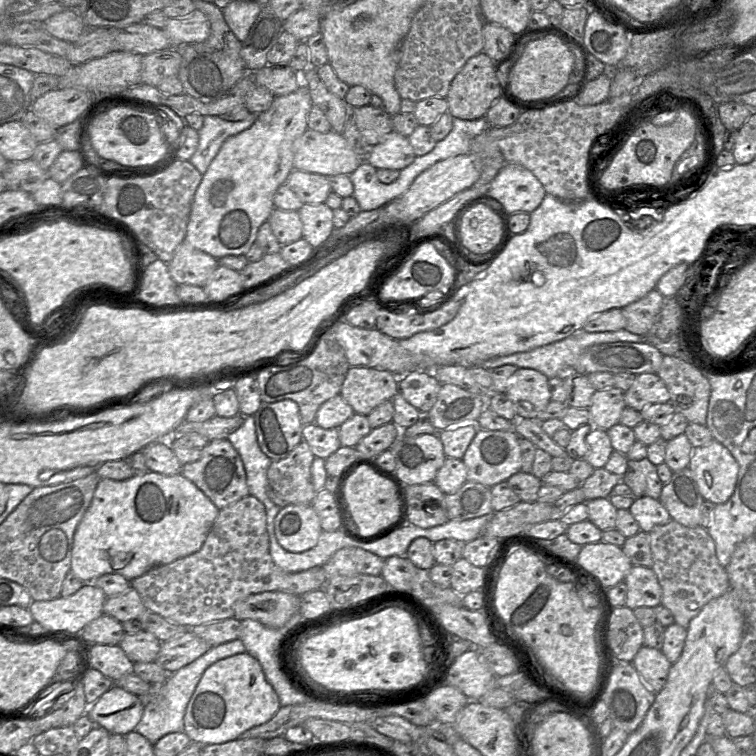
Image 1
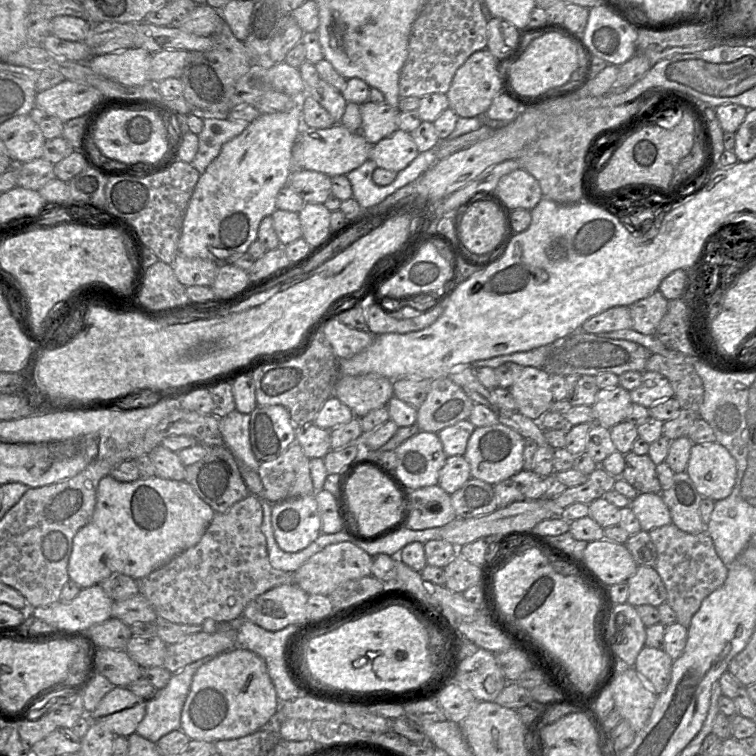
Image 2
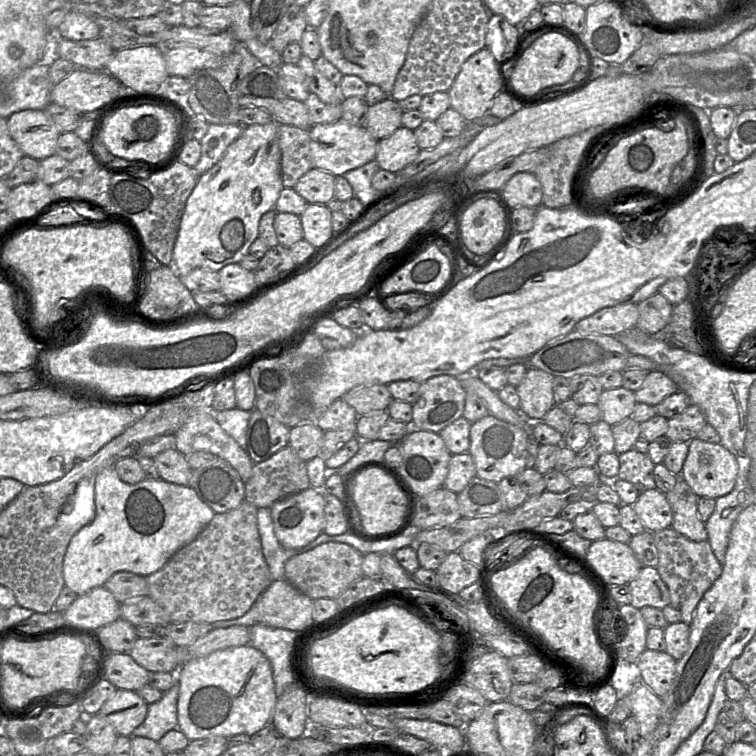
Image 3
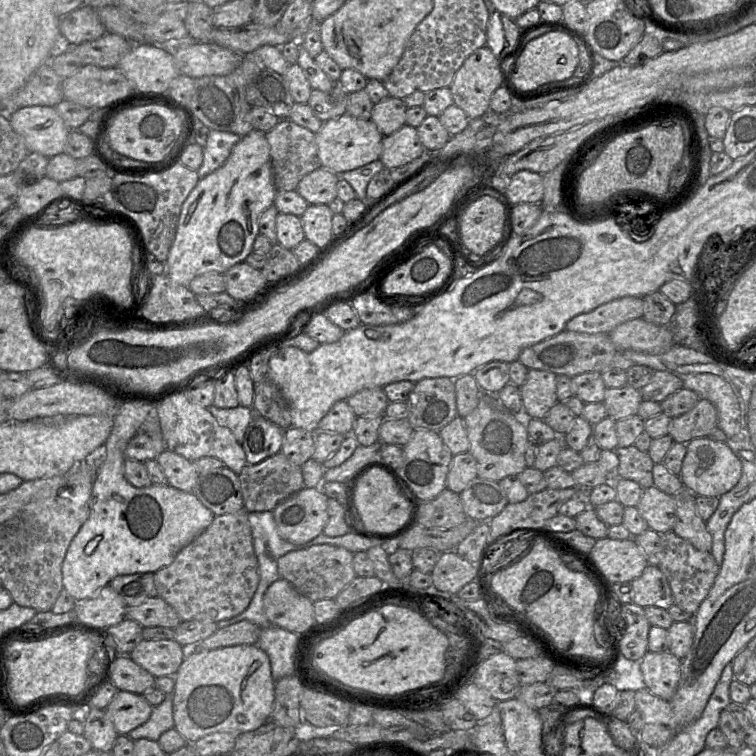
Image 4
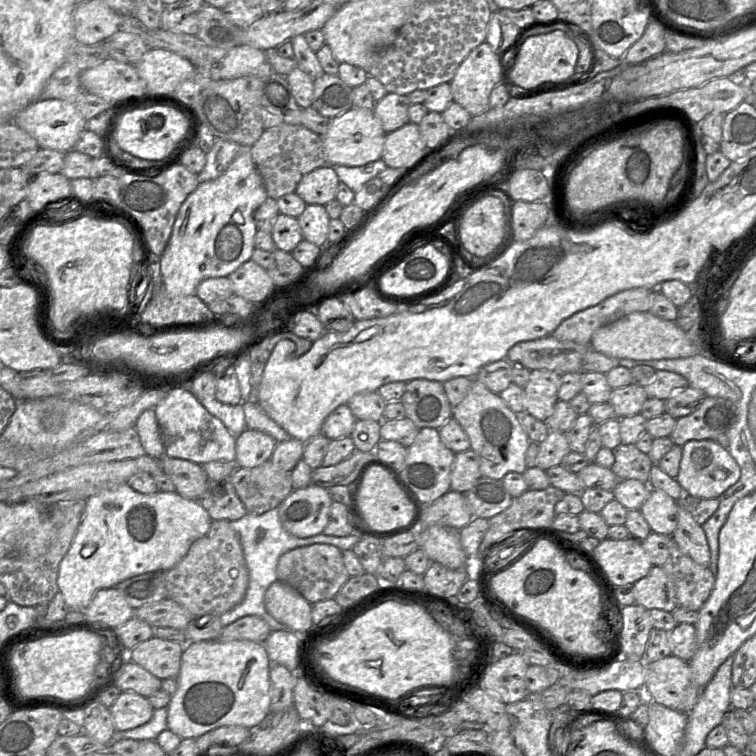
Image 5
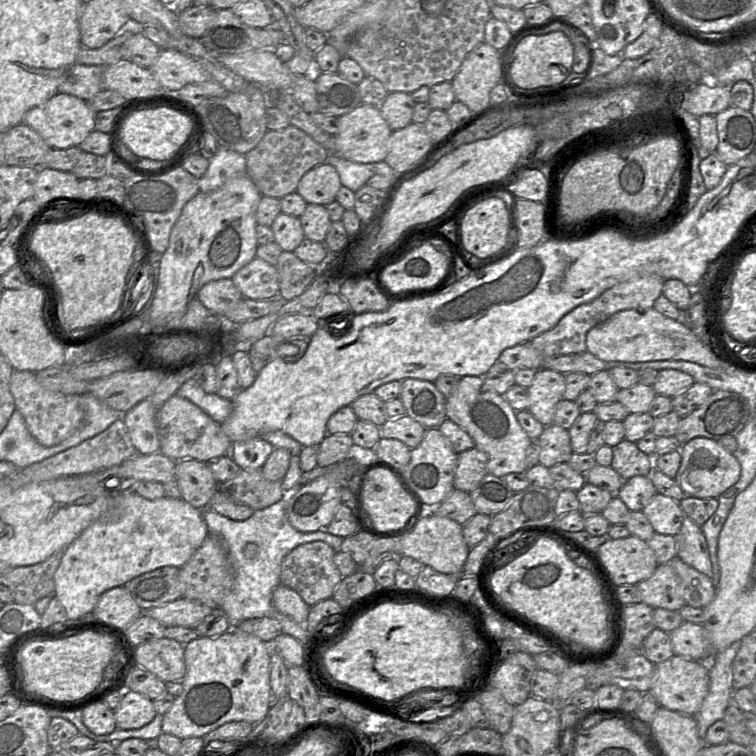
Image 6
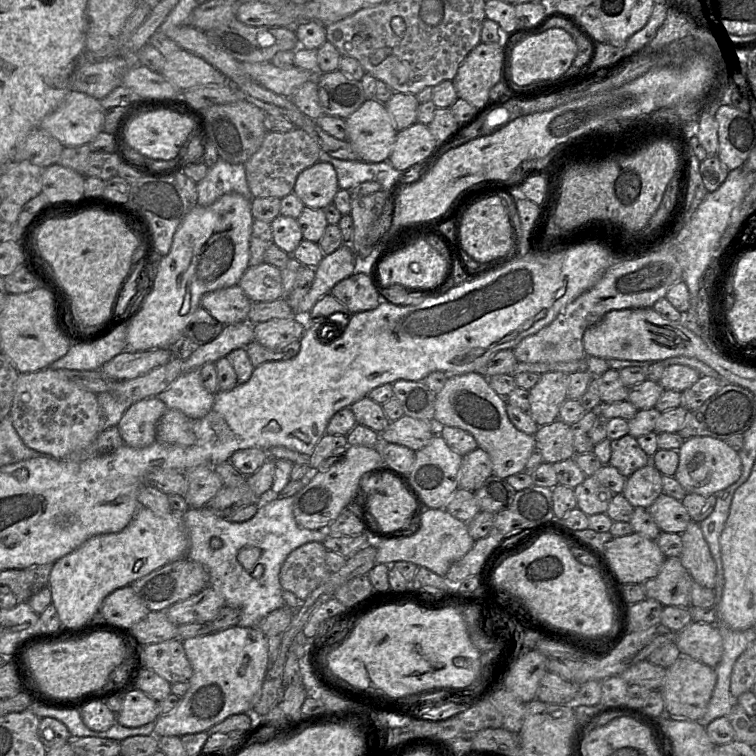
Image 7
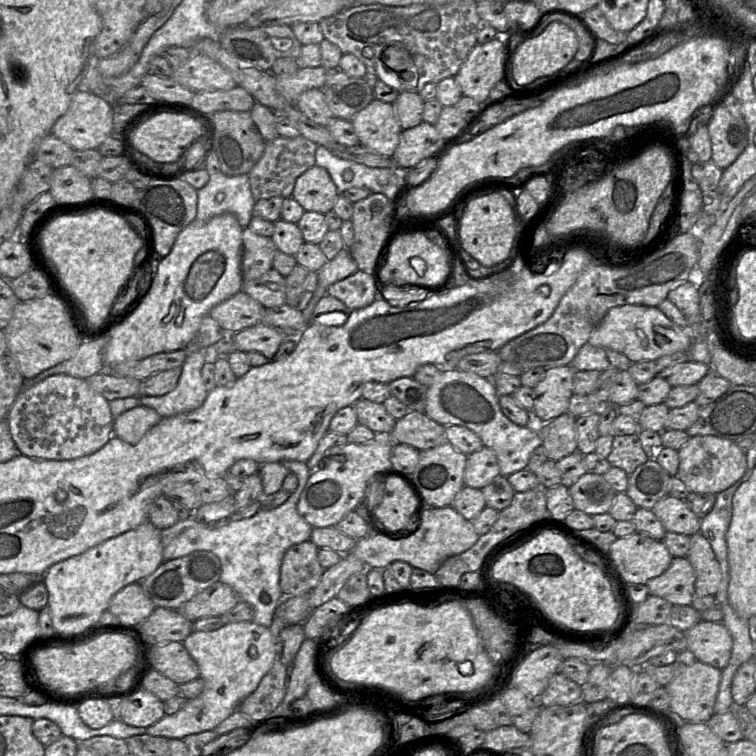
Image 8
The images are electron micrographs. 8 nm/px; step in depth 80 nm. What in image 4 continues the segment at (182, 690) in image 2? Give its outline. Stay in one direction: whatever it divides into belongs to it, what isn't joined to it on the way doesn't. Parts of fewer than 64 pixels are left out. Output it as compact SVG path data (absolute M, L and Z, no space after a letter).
M166 695L165 700L152 708L149 719L133 729L127 736L133 741L149 739L158 741L160 736L174 727L172 695Z

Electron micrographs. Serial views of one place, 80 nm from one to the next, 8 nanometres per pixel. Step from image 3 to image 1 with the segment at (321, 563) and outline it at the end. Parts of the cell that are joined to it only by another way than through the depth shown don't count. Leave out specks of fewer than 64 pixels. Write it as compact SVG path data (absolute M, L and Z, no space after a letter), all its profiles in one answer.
M344 547L336 551L322 567L327 581L336 576L381 575L384 561L364 549Z

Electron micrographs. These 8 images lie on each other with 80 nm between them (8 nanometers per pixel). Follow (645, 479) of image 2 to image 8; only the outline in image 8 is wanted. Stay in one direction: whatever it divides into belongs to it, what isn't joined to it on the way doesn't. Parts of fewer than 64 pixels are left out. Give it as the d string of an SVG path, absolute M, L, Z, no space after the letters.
M638 433L613 436L612 449L607 460L611 467L617 467L630 475L649 458L644 452Z

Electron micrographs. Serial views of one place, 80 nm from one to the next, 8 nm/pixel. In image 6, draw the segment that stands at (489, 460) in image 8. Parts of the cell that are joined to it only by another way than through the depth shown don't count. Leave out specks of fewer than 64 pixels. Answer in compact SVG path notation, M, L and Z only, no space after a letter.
M472 448L458 454L458 463L454 474L454 489L466 493L477 488L487 473L487 456Z

